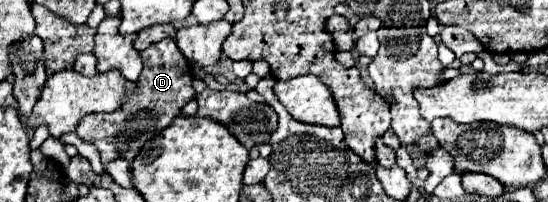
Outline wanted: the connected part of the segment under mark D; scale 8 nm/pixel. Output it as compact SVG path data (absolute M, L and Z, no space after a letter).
M164 38L140 54L144 68L138 78L138 92L132 94L128 102L120 106L120 110L110 114L86 114L76 126L76 134L100 150L102 164L108 164L116 158L132 162L144 144L156 138L168 124L172 124L172 120L180 116L186 102L196 96L192 88L192 68L172 38Z

